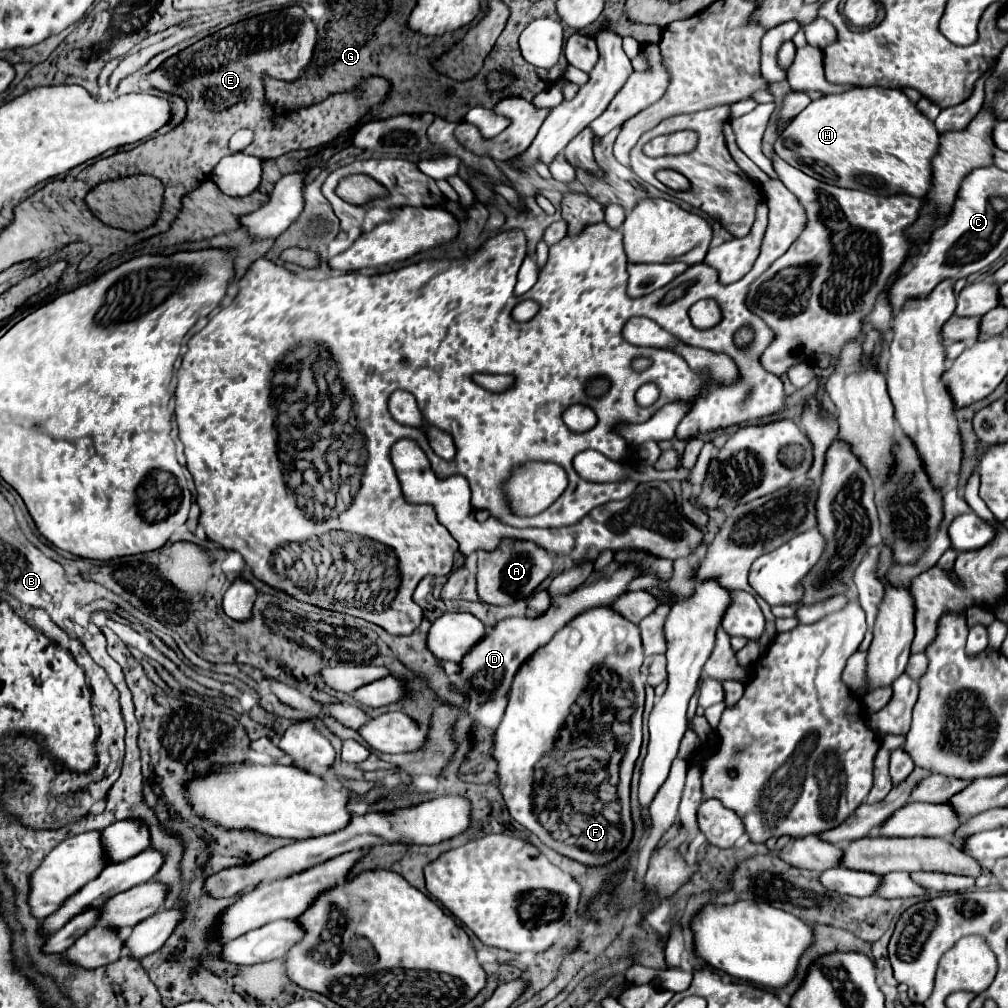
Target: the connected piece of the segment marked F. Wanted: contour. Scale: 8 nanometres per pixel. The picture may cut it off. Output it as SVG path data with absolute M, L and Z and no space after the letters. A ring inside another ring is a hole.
M613 607L587 609L579 613L579 617L571 619L563 629L559 629L553 639L543 645L543 649L537 649L531 659L525 661L523 669L513 679L509 705L501 725L497 727L493 757L499 761L499 789L509 813L515 821L535 833L543 843L547 843L545 835L551 833L551 837L555 837L555 841L559 841L559 845L567 849L563 856L588 867L602 866L616 859L625 851L633 837L633 821L629 811L631 777L643 743L645 701L645 685L639 677L641 663L643 645L639 637L639 627L619 615ZM581 765L589 765L593 769L593 775L583 775ZM599 765L603 765L603 773L599 771Z

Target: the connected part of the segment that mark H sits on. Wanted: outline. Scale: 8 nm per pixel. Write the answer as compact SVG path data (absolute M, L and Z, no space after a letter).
M853 87L837 95L823 95L811 101L777 137L775 153L789 165L801 169L813 179L837 187L859 189L881 197L911 195L923 197L931 187L931 159L937 153L939 133L923 113L907 99L901 89Z

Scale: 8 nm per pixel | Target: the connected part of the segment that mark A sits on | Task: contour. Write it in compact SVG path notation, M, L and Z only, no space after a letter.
M501 539L499 549L477 551L479 569L477 569L477 593L479 599L491 605L511 605L517 597L529 597L535 587L553 571L551 555L535 545L533 541L521 539Z

